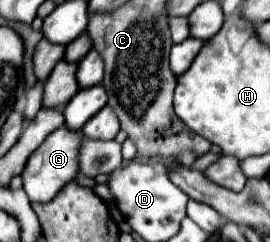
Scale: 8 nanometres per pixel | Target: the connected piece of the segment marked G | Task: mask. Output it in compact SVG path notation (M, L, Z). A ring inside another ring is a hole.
M61 126L55 132L51 132L47 140L29 156L21 176L23 176L23 188L31 202L41 202L41 204L51 202L65 184L69 184L79 176L79 148L83 140L85 140L83 132Z

